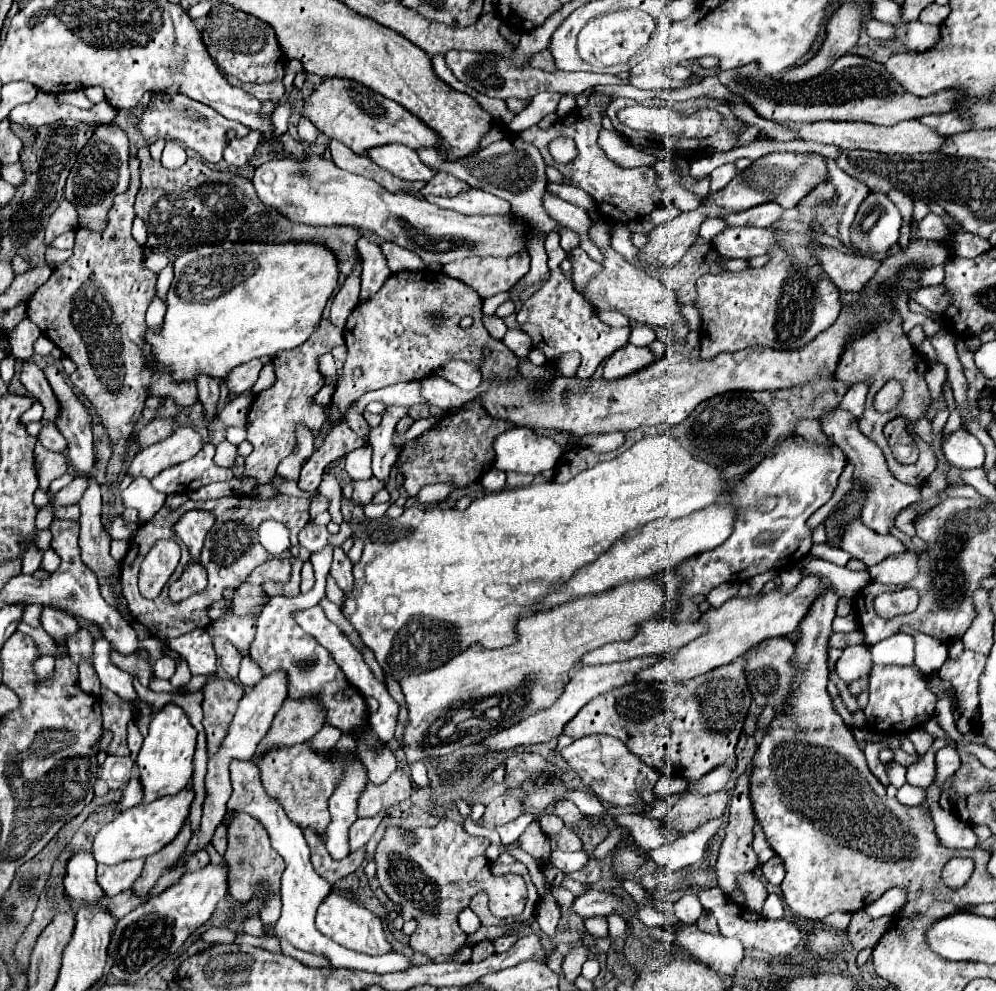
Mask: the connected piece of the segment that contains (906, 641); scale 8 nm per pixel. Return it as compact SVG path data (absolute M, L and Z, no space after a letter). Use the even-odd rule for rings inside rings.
M902 633L904 637L892 635L876 645L870 645L872 661L880 665L896 663L896 665L914 665L914 637Z

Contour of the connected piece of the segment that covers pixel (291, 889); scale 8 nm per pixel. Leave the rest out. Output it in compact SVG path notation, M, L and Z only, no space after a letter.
M242 761L232 763L230 765L230 775L232 775L234 793L232 793L230 801L228 801L228 809L230 811L244 811L244 813L250 813L252 817L260 819L260 823L266 827L266 831L270 835L274 851L286 861L286 871L282 875L282 917L274 925L274 935L278 939L290 941L292 945L296 945L302 951L328 957L334 967L366 969L366 971L376 971L376 973L392 973L392 971L408 969L410 961L408 961L408 957L404 957L400 953L388 953L388 955L382 955L382 957L370 957L366 953L356 953L356 951L344 949L342 945L334 943L332 939L328 939L326 935L322 935L316 929L316 925L314 925L316 909L322 903L322 899L330 893L332 887L312 869L310 849L306 845L302 829L296 823L292 823L288 819L288 815L284 813L282 805L264 791L262 781L260 781L260 769L256 765L242 763Z

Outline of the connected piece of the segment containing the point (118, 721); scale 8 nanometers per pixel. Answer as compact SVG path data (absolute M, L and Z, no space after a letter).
M100 687L103 730L112 731L112 741L106 750L110 755L130 755L127 745L127 725L135 719L134 703L118 697L114 691Z

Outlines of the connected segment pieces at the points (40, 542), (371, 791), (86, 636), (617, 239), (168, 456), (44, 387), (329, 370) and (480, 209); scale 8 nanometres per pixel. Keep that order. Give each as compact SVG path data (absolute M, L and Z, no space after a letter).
M36 529L36 535L34 535L34 539L30 541L36 549L40 549L40 551L48 551L50 549L50 541L52 541L52 533L50 533L50 529L44 529L44 531L38 531Z
M396 769L384 785L380 785L380 787L376 787L372 783L366 785L362 799L358 801L358 815L372 817L380 809L388 809L398 803L404 803L410 797L410 791L412 791L410 775L404 769Z
M78 627L78 633L70 635L66 639L66 645L70 649L70 655L74 657L74 663L80 663L82 659L92 659L94 637L86 627Z
M614 225L612 227L612 247L624 255L628 261L638 261L636 255L638 255L638 247L630 241L630 229L626 225Z
M180 427L162 443L150 445L144 451L140 451L126 469L126 475L130 475L132 479L136 477L152 479L160 471L182 461L188 461L200 451L200 447L202 447L200 435L196 435L192 427Z
M30 361L22 363L22 373L20 373L20 383L26 387L28 395L34 397L44 405L44 419L54 423L58 415L58 403L54 399L54 391L50 389L50 383L42 375L42 369Z
M327 353L318 359L319 371L323 376L330 376L338 380L337 367L331 353Z
M470 189L470 193L464 191L462 195L456 195L452 199L426 195L426 201L436 203L444 209L454 209L464 215L504 215L511 210L508 201L480 189Z

